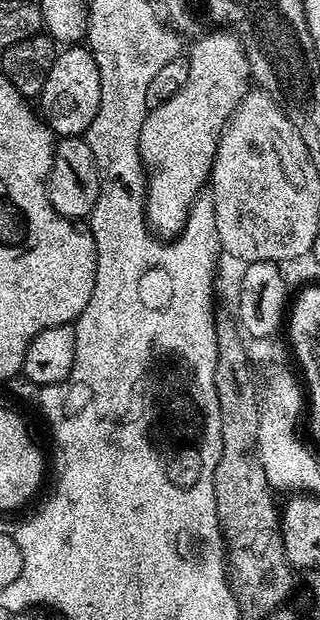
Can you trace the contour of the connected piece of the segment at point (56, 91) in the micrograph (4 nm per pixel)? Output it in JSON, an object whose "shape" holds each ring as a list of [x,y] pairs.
{"shape":[[[67,46],[56,55],[37,104],[42,119],[56,137],[86,134],[93,118],[97,118],[97,106],[101,106],[101,74],[90,47]]]}

